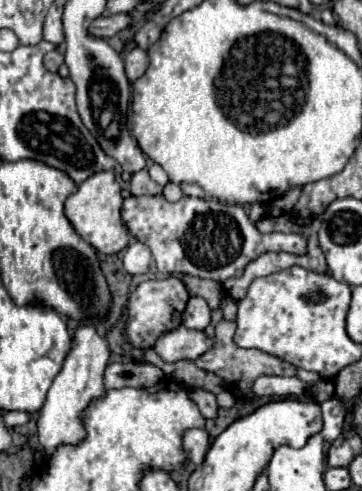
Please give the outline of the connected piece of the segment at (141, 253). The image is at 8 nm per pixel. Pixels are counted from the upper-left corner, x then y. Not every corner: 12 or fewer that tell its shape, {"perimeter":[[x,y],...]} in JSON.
{"perimeter":[[142,242],[126,248],[122,262],[128,274],[146,274],[152,260]]}

